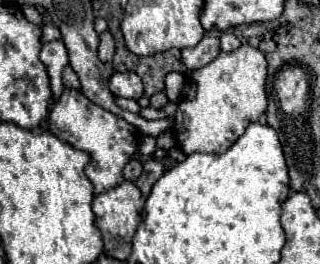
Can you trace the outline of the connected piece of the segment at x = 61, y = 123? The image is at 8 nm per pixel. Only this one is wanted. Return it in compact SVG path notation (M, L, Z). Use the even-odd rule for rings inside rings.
M63 89L61 97L49 113L49 131L75 149L83 149L91 155L91 161L85 167L85 175L93 183L95 195L101 195L125 181L123 167L137 151L137 131L125 119L97 107L77 89Z

